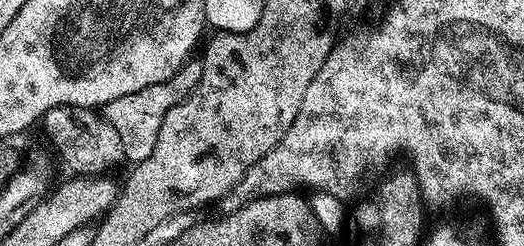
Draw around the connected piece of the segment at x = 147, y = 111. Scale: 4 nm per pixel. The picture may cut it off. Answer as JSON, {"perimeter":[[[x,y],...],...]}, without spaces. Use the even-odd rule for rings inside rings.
{"perimeter":[[[190,60],[181,67],[181,71],[175,76],[171,76],[163,84],[151,84],[151,88],[143,88],[139,92],[131,92],[131,96],[119,96],[119,100],[111,100],[103,107],[105,119],[115,128],[115,133],[119,135],[119,141],[123,144],[125,162],[136,164],[147,160],[151,152],[155,152],[155,142],[159,140],[159,130],[163,128],[163,120],[167,117],[167,112],[175,108],[203,80],[203,64],[200,60]]]}

